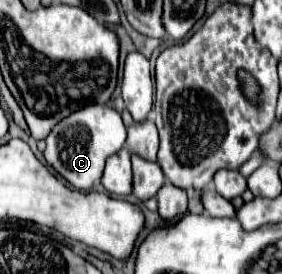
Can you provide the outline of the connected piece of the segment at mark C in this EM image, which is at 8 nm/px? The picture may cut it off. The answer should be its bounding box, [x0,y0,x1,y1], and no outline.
[43,105,127,191]

